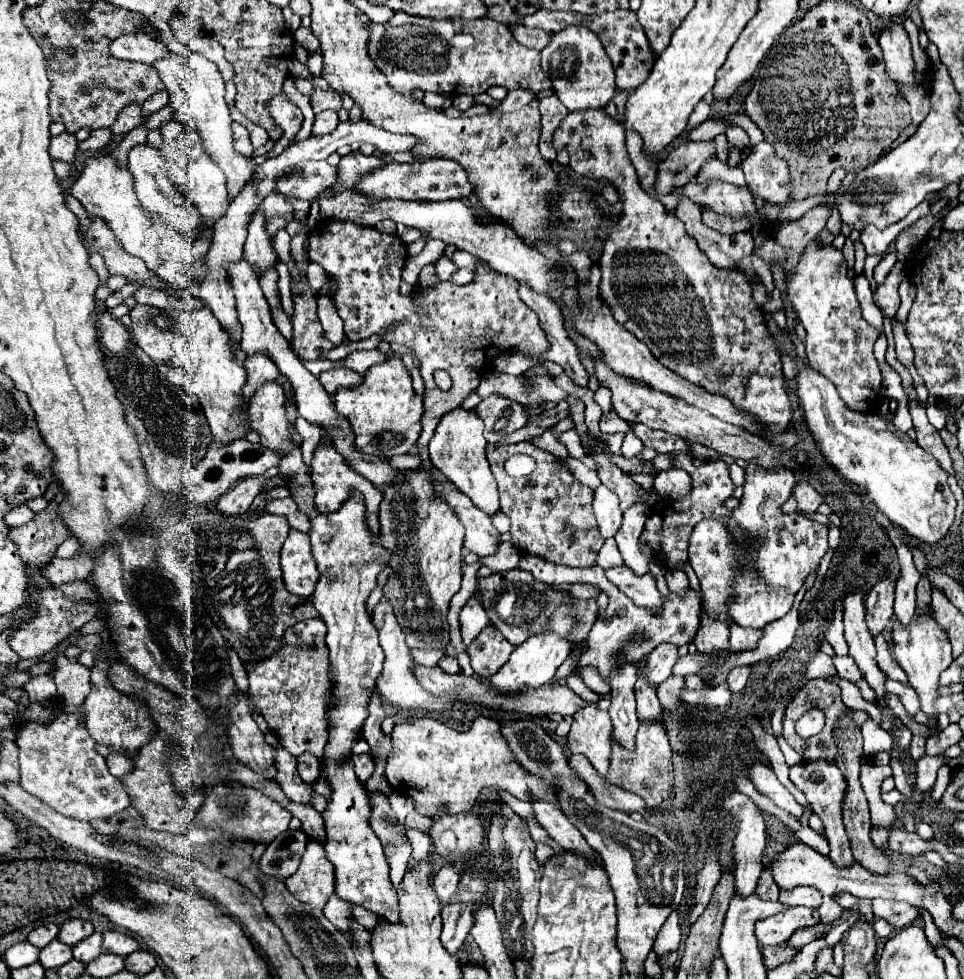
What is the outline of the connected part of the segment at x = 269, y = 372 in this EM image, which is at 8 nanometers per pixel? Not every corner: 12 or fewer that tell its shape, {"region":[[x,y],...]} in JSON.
{"region":[[265,355],[247,357],[243,401],[267,381],[279,377],[275,363]]}

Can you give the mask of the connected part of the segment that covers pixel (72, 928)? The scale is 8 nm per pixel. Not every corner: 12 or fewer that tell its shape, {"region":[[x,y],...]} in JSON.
{"region":[[67,919],[57,939],[73,947],[93,933],[93,925]]}

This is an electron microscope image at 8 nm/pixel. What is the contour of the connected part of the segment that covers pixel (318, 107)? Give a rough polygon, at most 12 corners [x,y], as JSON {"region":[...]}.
{"region":[[314,88],[310,104],[315,113],[325,109],[339,111],[337,91]]}

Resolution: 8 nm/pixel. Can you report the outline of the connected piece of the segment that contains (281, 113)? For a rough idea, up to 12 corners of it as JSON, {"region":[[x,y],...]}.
{"region":[[279,93],[267,101],[273,121],[283,129],[269,157],[281,155],[303,123],[301,109]]}

